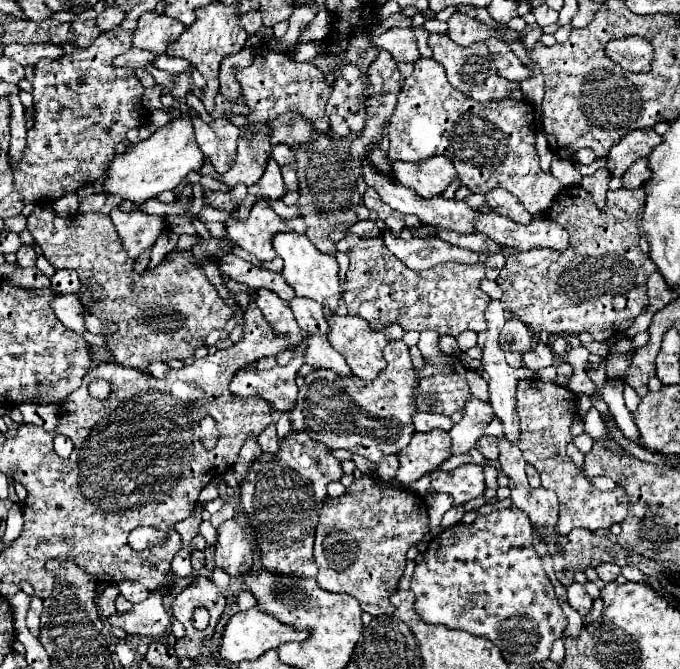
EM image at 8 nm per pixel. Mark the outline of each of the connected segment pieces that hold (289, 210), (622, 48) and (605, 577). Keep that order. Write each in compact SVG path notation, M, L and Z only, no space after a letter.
M267 199L267 202L272 207L272 209L284 219L291 219L300 215L296 205L287 206L282 202L282 200Z
M638 36L614 40L606 46L608 58L612 58L616 64L620 64L628 72L648 72L652 52L654 52L652 44Z
M602 564L602 566L596 566L596 572L598 572L602 582L612 582L612 580L618 578L620 566L616 566L616 564Z

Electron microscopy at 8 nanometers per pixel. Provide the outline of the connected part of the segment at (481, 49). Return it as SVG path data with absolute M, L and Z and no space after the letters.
M430 34L430 46L432 46L432 52L434 52L434 60L444 64L446 76L456 90L460 90L462 94L466 94L468 98L478 100L478 102L488 102L488 100L498 98L500 76L496 74L496 66L492 62L492 56L488 52L486 44L476 42L468 48L462 48L462 46L456 46L446 34Z

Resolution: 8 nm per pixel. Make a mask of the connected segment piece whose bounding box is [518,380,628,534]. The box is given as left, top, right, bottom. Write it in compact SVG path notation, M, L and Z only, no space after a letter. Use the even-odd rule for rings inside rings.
M520 380L518 382L518 416L522 426L520 436L520 450L528 464L532 464L540 478L542 486L554 490L560 503L560 518L558 518L558 532L568 534L572 528L610 528L612 524L620 524L626 518L628 510L628 496L624 488L614 488L602 492L594 488L576 464L568 458L566 446L572 442L570 424L576 414L576 394L558 386L546 384L540 380Z

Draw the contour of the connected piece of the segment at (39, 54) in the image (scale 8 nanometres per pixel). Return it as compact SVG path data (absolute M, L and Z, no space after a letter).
M10 44L4 48L4 56L16 60L22 66L36 66L40 58L62 58L64 54L66 54L64 48L54 44L32 44L32 46Z

